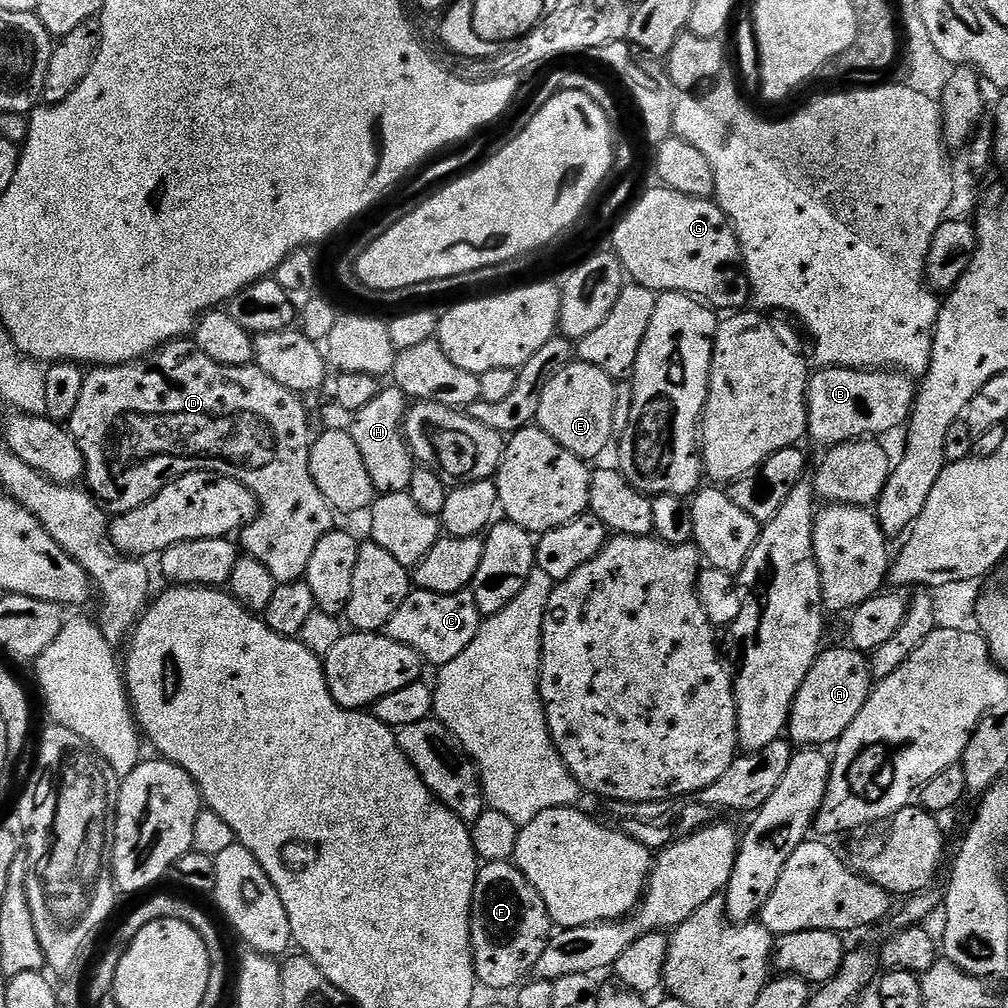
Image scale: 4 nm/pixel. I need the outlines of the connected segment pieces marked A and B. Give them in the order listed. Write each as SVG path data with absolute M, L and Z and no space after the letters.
M851 646L825 647L794 698L792 712L788 716L787 739L796 746L835 745L850 722L858 718L862 706L866 706L873 687L870 660L865 653Z
M827 366L819 369L820 373L813 375L808 381L808 430L807 435L812 436L812 440L816 444L824 444L823 446L835 446L844 444L847 440L853 438L872 438L876 432L888 432L891 428L896 428L905 423L908 417L912 415L912 406L916 402L917 385L914 383L913 377L903 370L865 370L862 368L829 368Z

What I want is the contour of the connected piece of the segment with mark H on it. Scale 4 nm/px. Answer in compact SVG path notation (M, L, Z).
M395 386L381 387L378 398L374 402L366 402L362 410L351 417L350 431L358 451L362 453L362 462L366 462L366 470L370 474L370 482L376 487L377 493L407 492L412 472L418 465L404 439L404 417L410 407L408 397Z

